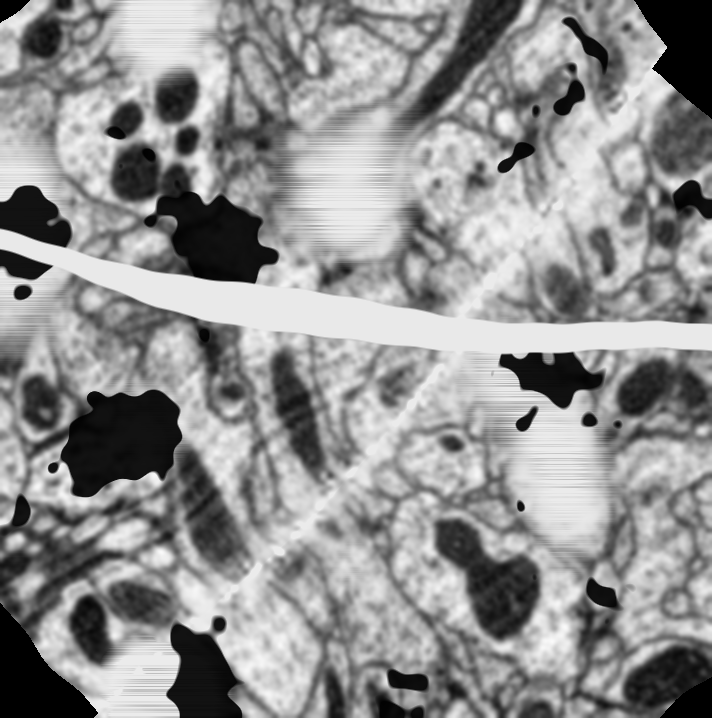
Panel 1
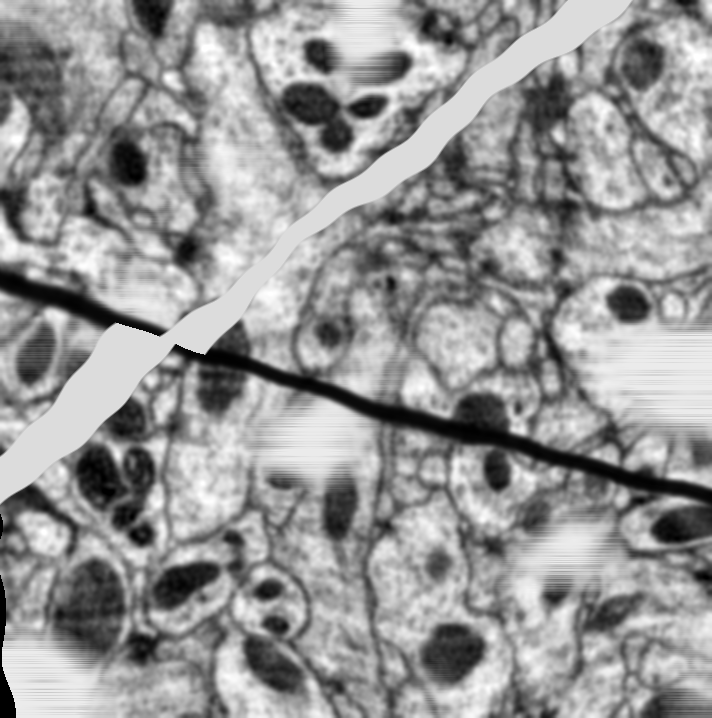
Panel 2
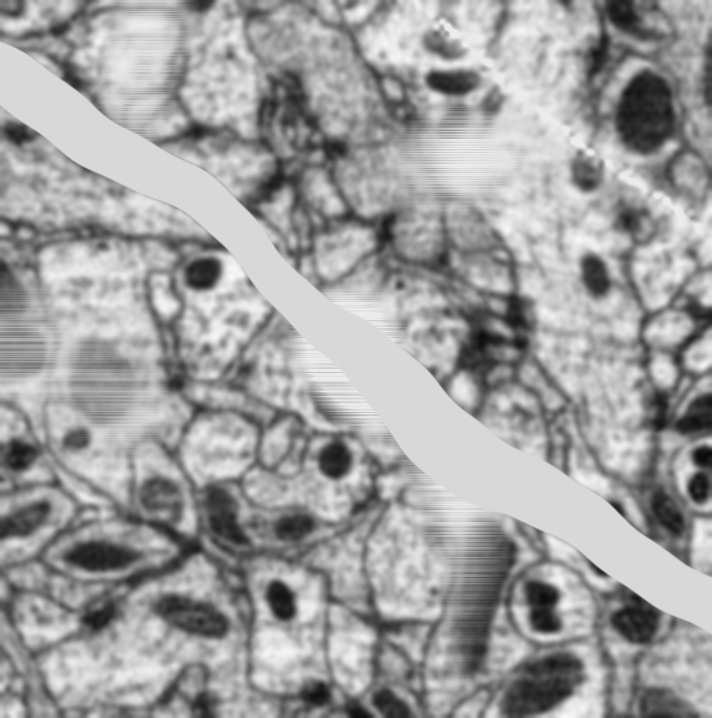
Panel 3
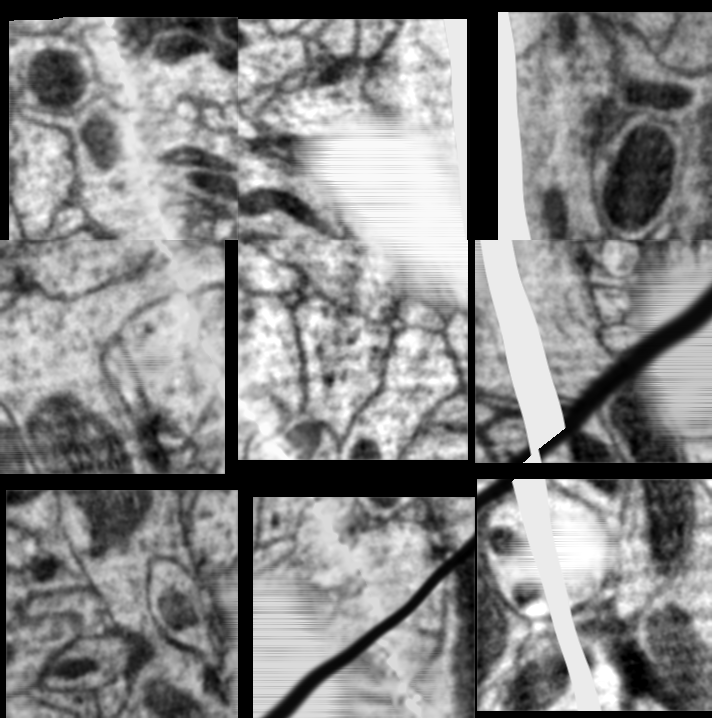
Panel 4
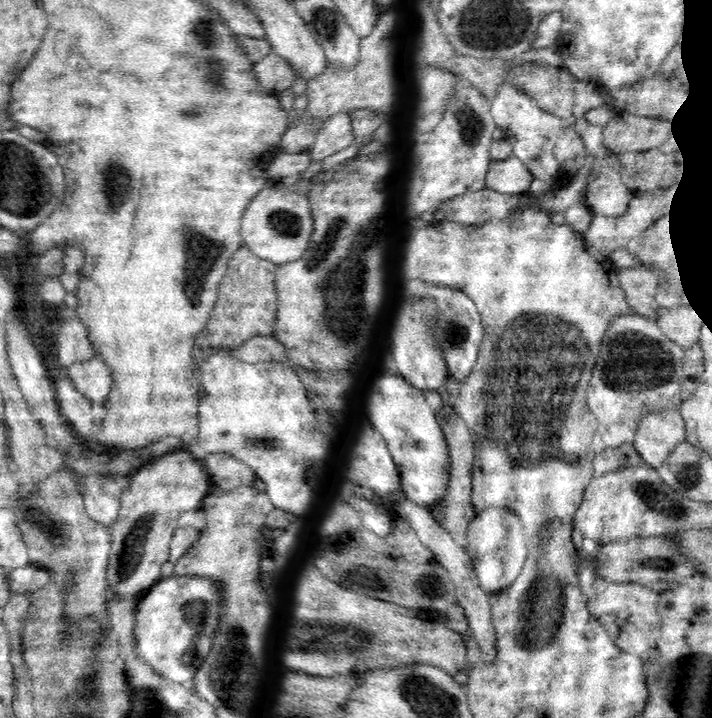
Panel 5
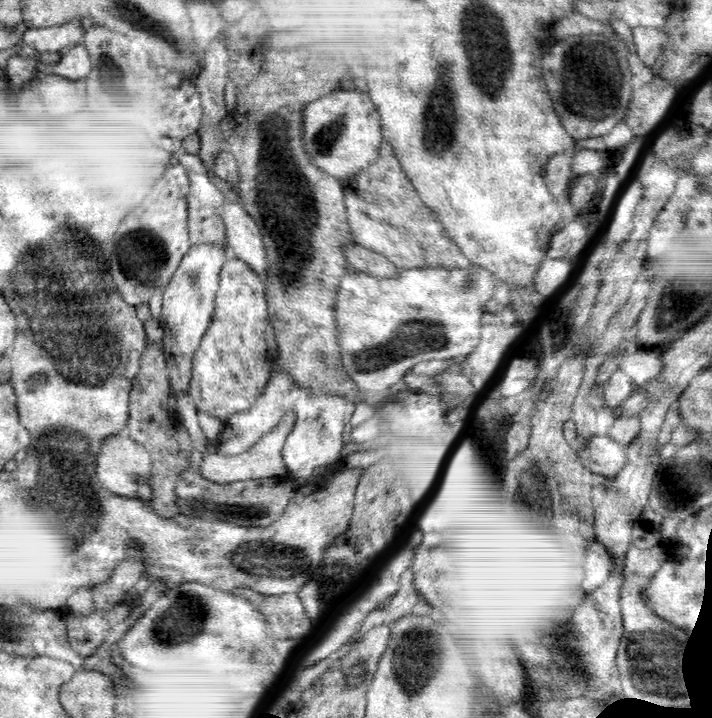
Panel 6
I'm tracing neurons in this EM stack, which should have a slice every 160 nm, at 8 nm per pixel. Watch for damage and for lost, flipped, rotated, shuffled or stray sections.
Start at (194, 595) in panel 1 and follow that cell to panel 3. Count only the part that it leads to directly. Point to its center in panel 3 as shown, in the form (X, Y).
(663, 366)

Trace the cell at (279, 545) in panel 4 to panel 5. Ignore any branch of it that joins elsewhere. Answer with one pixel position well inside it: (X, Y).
(474, 602)

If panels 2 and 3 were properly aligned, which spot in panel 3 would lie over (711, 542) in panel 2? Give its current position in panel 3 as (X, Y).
(102, 578)

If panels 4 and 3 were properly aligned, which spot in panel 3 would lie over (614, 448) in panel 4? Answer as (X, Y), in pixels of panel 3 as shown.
(625, 500)

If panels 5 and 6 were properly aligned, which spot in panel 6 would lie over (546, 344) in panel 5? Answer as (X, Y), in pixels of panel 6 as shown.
(51, 271)

